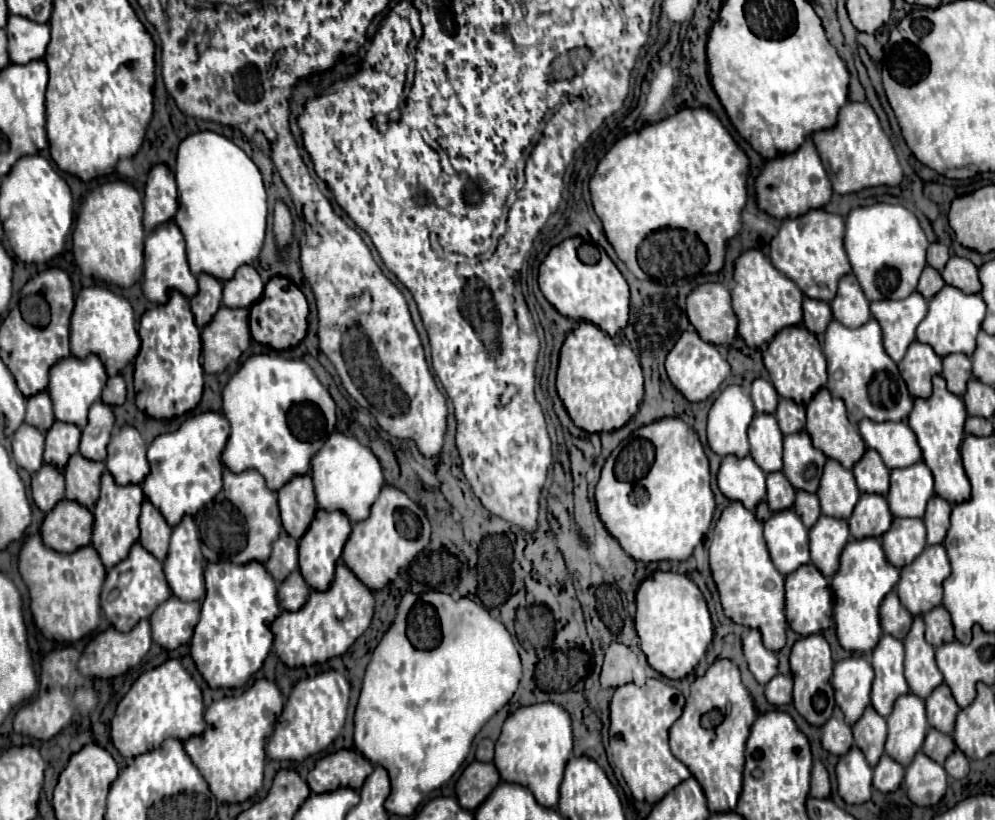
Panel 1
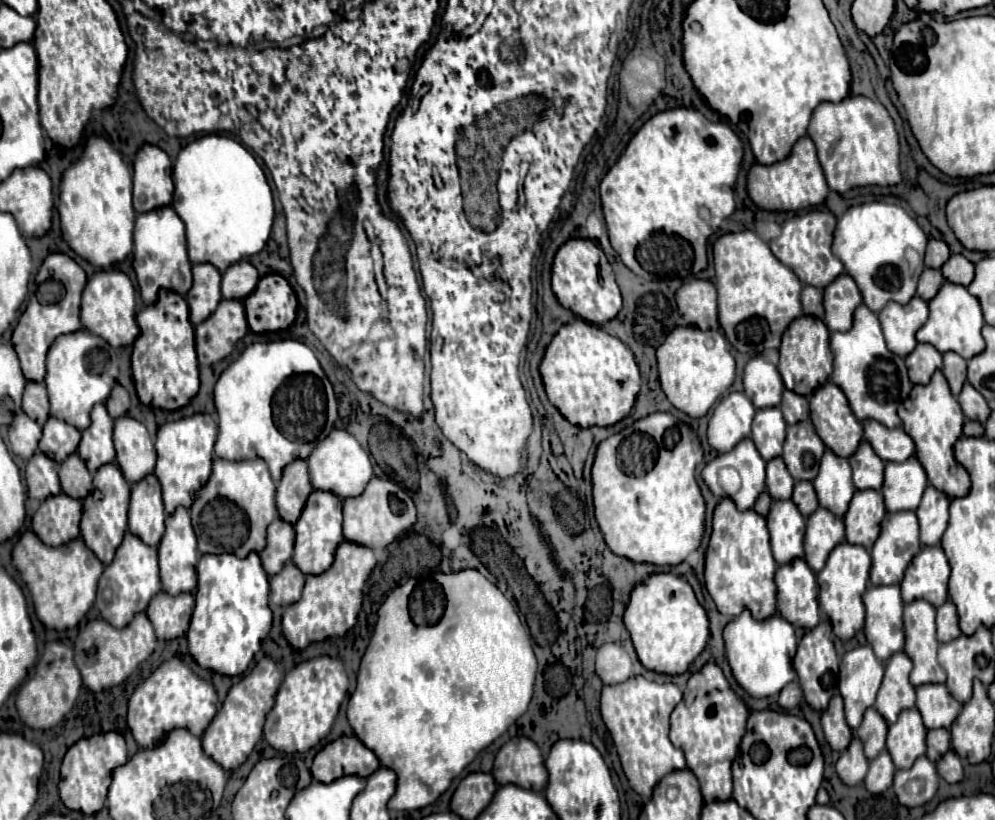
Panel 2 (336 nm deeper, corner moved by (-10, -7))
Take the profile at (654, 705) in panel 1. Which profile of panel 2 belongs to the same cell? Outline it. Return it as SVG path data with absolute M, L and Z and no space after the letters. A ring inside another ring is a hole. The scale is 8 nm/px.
M637 675L621 685L609 685L601 691L601 717L613 737L615 747L633 791L643 799L649 799L653 787L675 769L685 769L685 755L669 741L669 715L673 707L683 699L681 689L675 683L653 683Z

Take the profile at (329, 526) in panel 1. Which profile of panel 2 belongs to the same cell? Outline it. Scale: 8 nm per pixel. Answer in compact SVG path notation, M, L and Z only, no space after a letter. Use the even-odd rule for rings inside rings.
M315 489L309 495L305 509L295 523L295 549L291 557L301 573L319 575L331 567L335 547L345 539L341 531L341 507L343 507L343 501L329 491Z

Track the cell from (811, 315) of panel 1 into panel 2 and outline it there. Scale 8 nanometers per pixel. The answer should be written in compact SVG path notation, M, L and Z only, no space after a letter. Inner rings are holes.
M805 285L801 291L801 305L803 305L803 313L805 315L813 315L813 317L823 317L823 291L811 285Z

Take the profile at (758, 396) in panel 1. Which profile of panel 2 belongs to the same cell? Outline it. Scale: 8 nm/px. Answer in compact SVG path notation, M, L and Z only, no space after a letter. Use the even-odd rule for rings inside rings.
M753 357L745 365L743 373L745 395L751 399L755 409L777 407L781 403L781 393L785 389L777 367L763 357Z

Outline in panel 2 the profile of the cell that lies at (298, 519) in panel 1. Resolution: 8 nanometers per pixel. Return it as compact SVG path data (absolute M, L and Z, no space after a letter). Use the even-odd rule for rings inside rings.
M295 459L283 469L283 477L277 485L275 501L279 515L293 525L299 519L311 491L313 487L311 487L307 463L303 459Z

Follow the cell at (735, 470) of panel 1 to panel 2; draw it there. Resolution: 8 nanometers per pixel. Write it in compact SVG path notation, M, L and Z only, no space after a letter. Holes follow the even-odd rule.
M745 437L731 451L717 455L703 467L701 479L715 497L725 495L717 483L717 471L723 467L737 469L743 479L741 489L731 497L733 503L737 505L737 509L751 509L757 495L765 489L765 459L759 455L755 443Z

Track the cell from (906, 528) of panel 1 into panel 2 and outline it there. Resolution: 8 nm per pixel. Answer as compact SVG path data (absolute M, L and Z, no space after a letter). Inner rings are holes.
M899 511L899 513L887 513L881 521L881 535L877 537L877 543L871 547L873 555L873 567L869 571L869 581L873 585L899 585L905 573L905 567L911 563L913 555L921 549L919 541L919 523L917 515L913 511Z

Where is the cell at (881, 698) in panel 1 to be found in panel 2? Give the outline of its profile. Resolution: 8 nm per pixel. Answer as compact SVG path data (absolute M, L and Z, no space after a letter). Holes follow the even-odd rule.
M897 651L885 665L885 677L875 699L875 709L887 723L895 723L903 709L915 707L915 687L909 683L911 669L913 663L903 651Z

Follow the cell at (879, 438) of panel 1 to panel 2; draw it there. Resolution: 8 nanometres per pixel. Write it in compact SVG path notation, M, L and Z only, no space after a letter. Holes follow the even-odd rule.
M865 419L863 437L883 461L905 461L913 455L913 439L909 439L901 427L887 429L875 419Z

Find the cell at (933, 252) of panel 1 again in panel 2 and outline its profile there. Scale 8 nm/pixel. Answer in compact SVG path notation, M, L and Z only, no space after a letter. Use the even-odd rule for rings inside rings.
M929 239L927 251L925 251L925 265L931 269L941 269L941 265L951 257L951 251L945 241Z

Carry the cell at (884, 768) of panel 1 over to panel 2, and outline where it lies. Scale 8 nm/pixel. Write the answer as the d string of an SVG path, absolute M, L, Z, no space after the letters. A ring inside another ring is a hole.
M883 749L875 759L869 761L869 771L865 775L865 787L871 793L883 793L885 789L891 787L893 783L893 761L889 757L889 753Z

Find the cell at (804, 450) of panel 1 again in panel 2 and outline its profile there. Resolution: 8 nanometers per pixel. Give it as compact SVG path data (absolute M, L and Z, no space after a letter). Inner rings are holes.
M809 419L787 425L787 437L781 457L785 465L789 463L787 469L795 481L813 481L819 471L823 453L825 445L821 443L821 437L815 433L815 427Z

